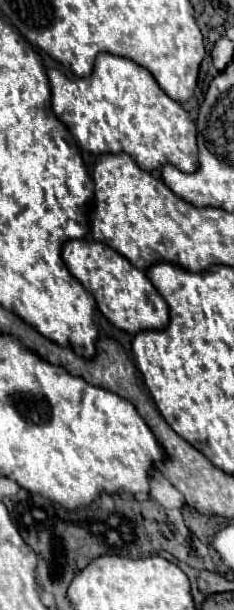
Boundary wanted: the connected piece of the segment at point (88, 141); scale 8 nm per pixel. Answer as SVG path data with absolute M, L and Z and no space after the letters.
M98 54L92 76L88 78L68 78L60 70L46 70L50 88L52 88L52 110L56 118L70 130L80 150L86 150L94 156L102 154L128 154L138 166L146 172L160 170L166 164L176 166L178 170L190 174L198 170L198 146L196 146L196 126L182 104L174 102L166 92L156 84L154 76L138 66L136 62L112 54Z

